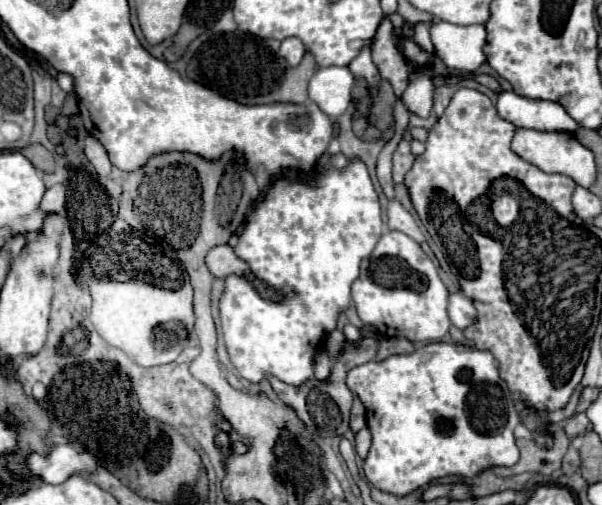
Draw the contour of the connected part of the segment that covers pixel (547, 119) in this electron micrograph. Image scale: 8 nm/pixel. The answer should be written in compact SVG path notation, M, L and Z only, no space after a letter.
M513 91L499 93L497 115L515 127L539 129L539 131L567 131L573 133L579 125L571 121L569 113L553 101L527 99Z

